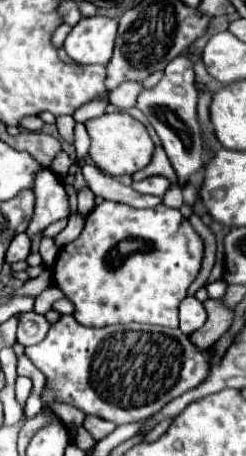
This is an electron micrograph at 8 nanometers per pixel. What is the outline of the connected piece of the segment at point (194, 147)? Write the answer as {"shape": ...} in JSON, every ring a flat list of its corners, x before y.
{"shape":[[177,56,167,64,161,82,151,90,143,90,137,98,137,108,145,112,157,136,161,138,163,148,177,172,181,188,203,166,203,138,197,122,197,92,193,82,195,74,191,72,191,64,187,64,183,56]]}

